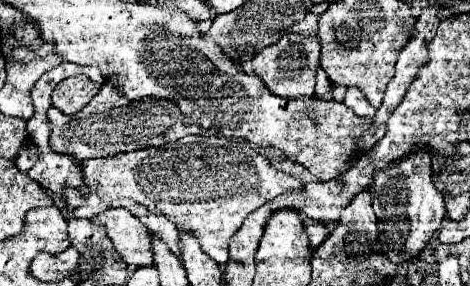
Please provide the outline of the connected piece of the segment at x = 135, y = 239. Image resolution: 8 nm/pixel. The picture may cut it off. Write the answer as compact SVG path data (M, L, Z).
M111 208L101 216L93 218L93 222L103 224L107 228L109 238L113 240L125 264L153 266L153 250L151 250L153 232L143 222L139 222L129 210Z

